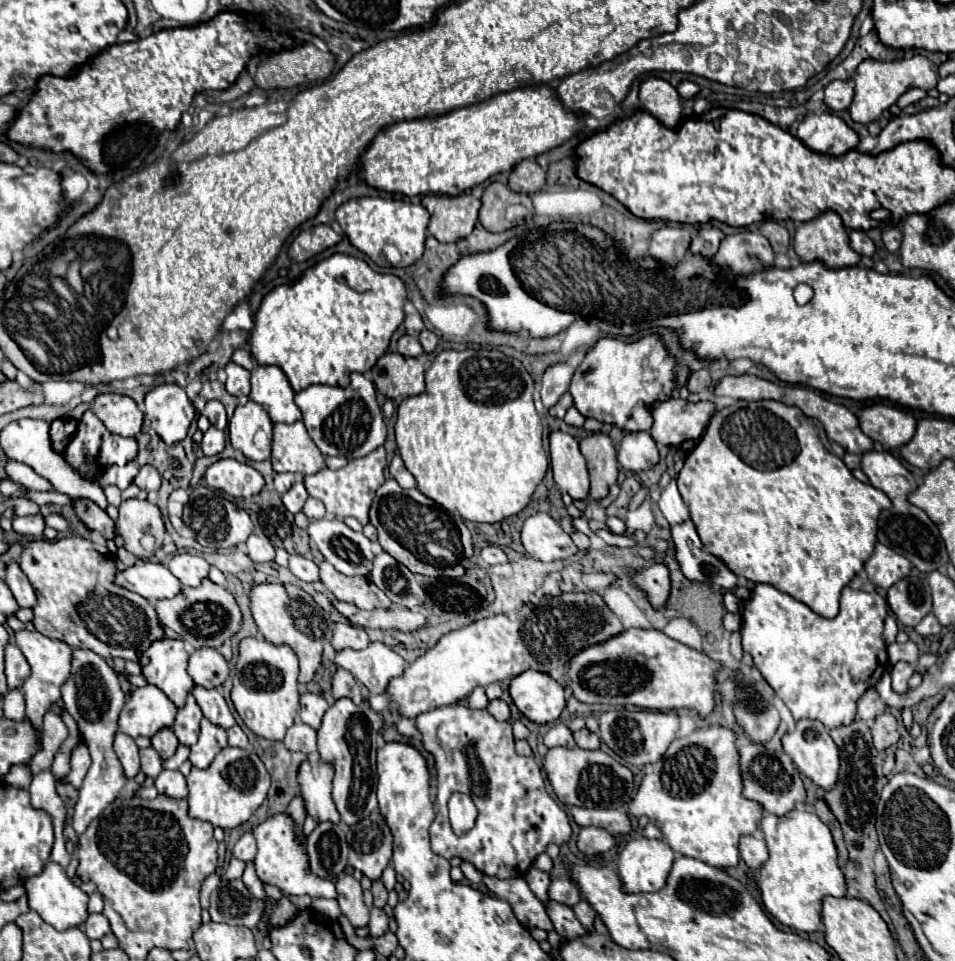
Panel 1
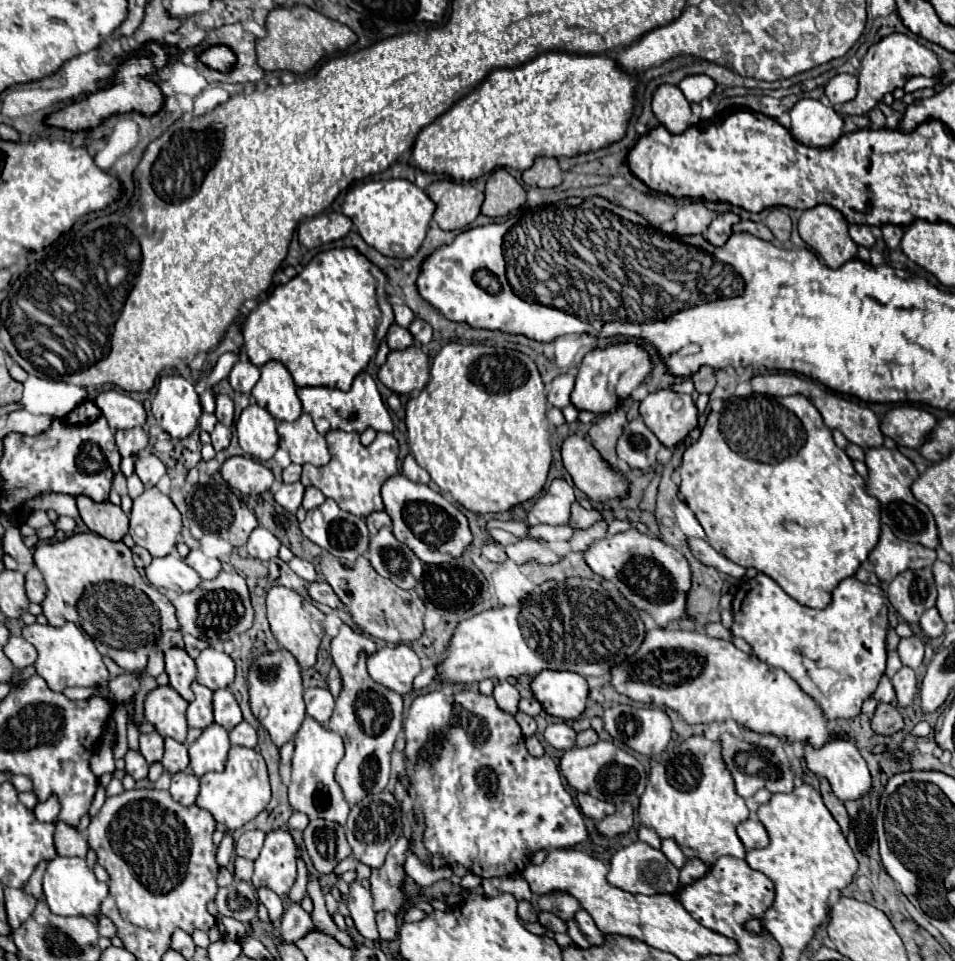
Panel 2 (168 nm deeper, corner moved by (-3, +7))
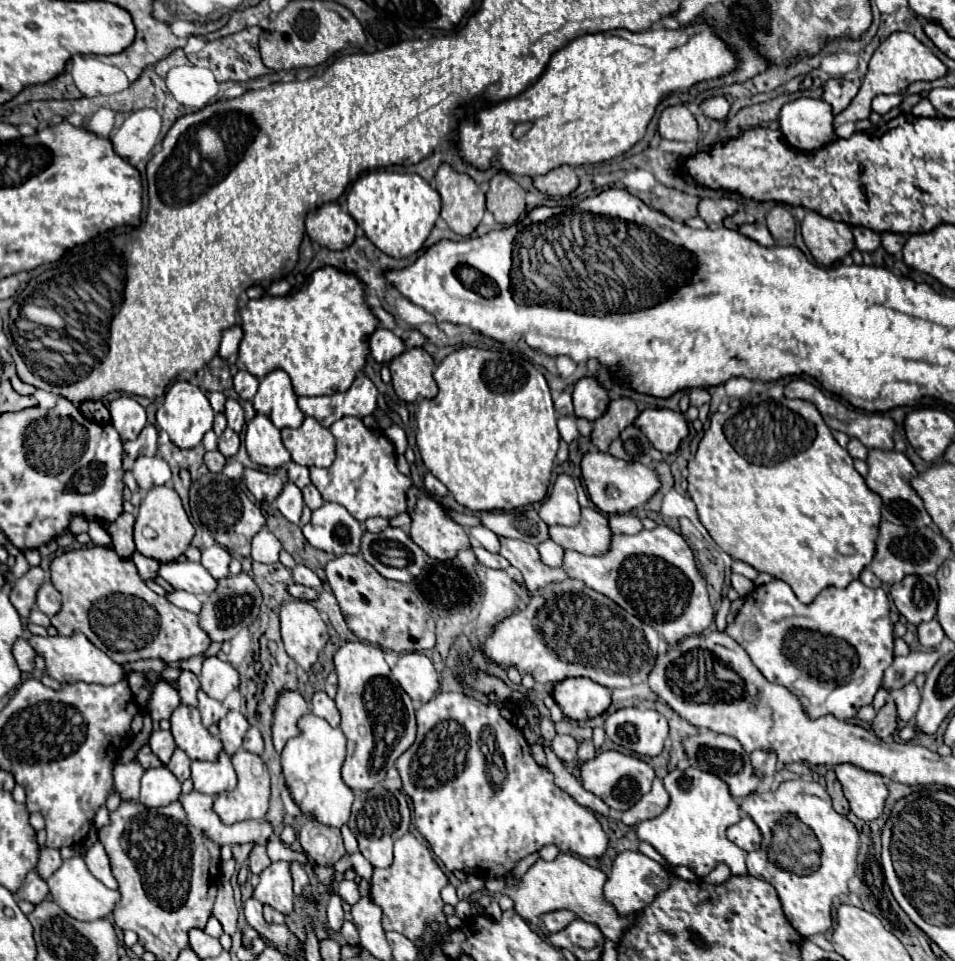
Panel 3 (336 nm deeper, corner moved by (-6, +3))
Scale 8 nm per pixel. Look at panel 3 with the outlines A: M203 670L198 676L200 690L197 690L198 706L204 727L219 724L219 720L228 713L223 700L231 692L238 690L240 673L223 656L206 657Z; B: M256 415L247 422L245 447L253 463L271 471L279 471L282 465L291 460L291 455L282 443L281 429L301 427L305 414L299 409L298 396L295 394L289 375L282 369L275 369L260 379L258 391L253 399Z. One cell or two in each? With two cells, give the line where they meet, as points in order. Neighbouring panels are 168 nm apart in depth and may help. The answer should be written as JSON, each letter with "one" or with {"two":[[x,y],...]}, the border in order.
{"A":{"two":[[200,690],[211,696],[221,702]]},"B":{"two":[[257,414],[264,414],[280,429]]}}

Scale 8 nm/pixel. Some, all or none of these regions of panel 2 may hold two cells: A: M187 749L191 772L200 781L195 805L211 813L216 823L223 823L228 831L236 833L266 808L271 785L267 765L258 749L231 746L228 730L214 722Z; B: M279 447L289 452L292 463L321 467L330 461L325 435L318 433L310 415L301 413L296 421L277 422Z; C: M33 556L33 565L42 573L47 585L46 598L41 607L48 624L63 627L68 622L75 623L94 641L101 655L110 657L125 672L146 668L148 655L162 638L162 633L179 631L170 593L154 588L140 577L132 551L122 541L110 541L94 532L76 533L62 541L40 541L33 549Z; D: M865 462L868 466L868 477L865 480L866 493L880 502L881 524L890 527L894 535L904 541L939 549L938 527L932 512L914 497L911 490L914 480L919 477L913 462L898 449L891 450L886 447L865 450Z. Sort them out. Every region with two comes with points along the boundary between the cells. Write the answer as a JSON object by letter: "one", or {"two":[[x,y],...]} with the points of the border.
{"A":{"two":[[231,746],[228,749],[224,768],[221,771],[205,772],[199,778]]},"B":"one","C":"one","D":"one"}

